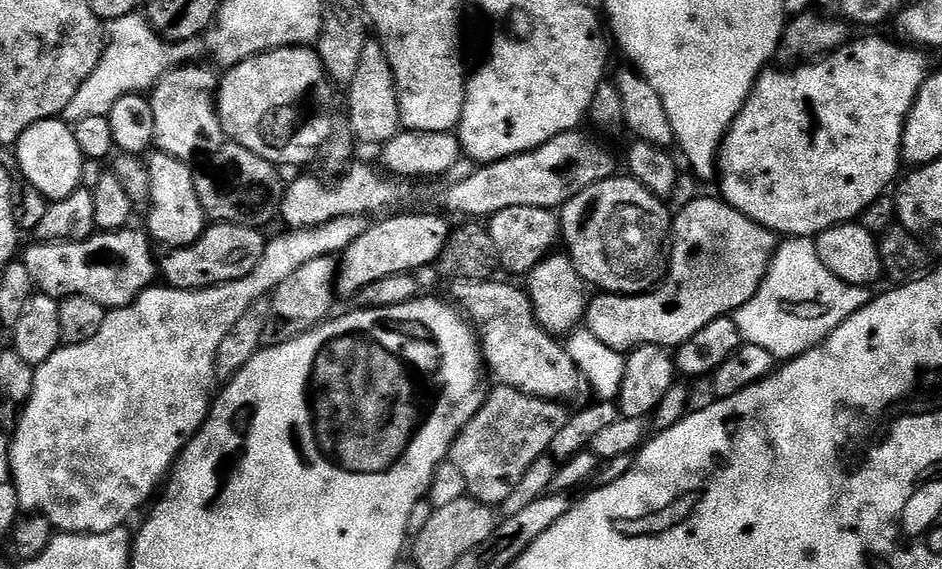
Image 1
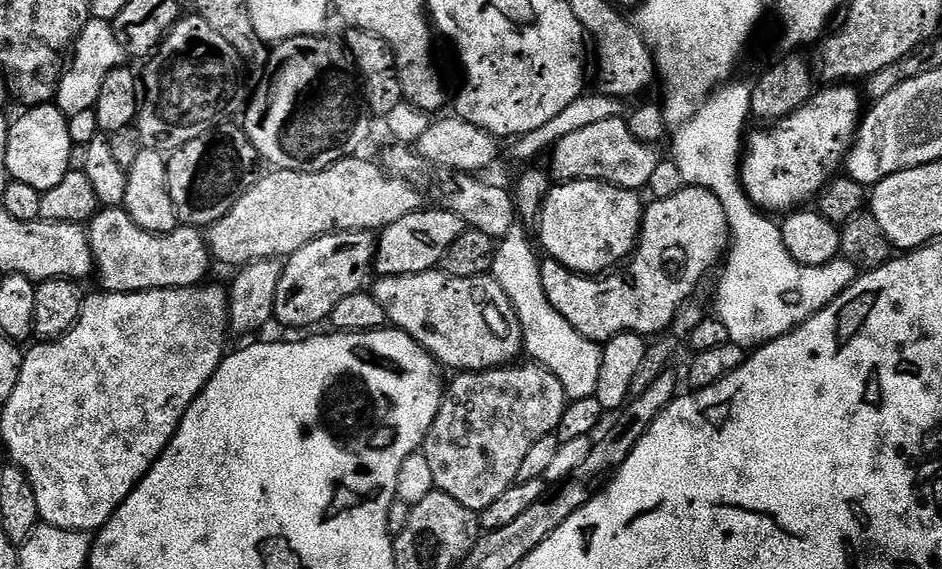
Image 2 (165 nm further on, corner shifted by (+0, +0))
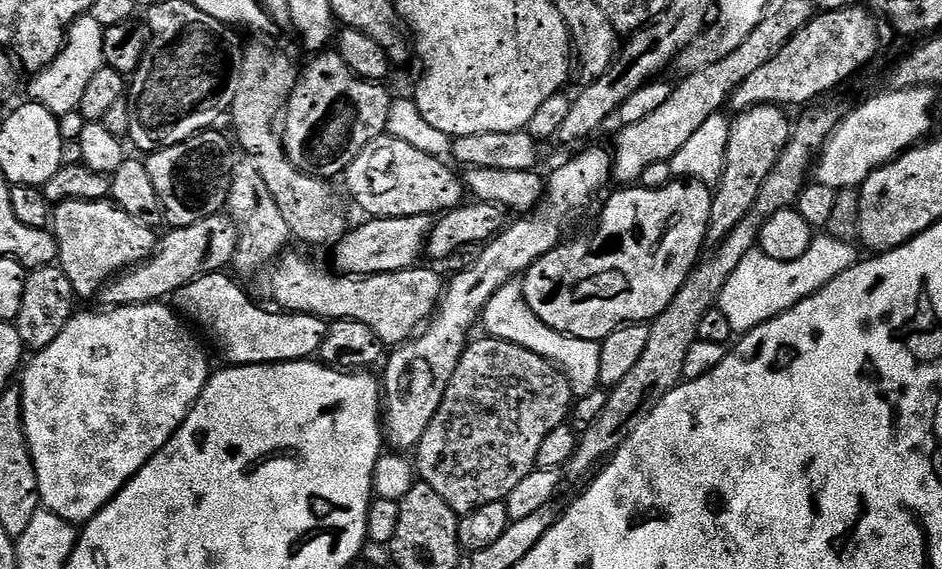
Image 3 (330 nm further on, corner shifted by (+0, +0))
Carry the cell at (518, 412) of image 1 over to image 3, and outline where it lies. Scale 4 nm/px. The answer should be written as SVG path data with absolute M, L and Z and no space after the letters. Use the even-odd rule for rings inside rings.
M473 339L465 347L462 358L446 386L446 394L442 398L438 410L434 414L430 426L426 426L426 434L422 434L419 444L414 449L414 468L418 473L419 479L423 483L430 485L434 490L434 494L442 497L458 514L472 512L476 508L486 506L487 503L507 501L510 490L514 490L514 486L518 486L518 482L522 482L522 478L526 478L531 472L537 471L536 459L538 458L538 449L541 448L542 441L546 439L546 434L550 434L550 430L562 426L569 419L574 403L572 388L568 385L568 379L565 378L563 372L555 364L550 363L549 360L543 360L538 354L534 354L522 346L514 346L505 340L483 339Z

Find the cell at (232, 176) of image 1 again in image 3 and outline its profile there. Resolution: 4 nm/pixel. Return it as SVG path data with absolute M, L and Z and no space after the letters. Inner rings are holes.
M220 130L200 132L197 136L191 136L186 142L178 142L169 148L147 153L146 163L150 182L154 182L160 209L164 211L163 223L168 224L169 229L194 226L194 222L202 222L202 218L210 218L225 211L230 183L228 140L222 133L216 131Z

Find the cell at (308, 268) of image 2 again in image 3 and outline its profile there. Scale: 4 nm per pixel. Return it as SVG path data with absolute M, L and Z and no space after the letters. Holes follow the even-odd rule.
M403 216L402 218L368 218L363 221L356 229L345 231L344 235L336 241L331 249L332 260L335 271L345 276L373 276L383 272L401 272L403 268L411 268L417 263L416 260L422 256L425 249L428 235L432 233L434 223L432 216Z

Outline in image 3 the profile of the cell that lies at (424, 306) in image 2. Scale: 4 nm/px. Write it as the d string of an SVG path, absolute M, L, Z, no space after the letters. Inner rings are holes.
M285 251L267 273L268 292L276 303L273 305L289 314L317 316L325 322L362 322L362 326L370 326L370 330L374 330L384 346L405 343L436 311L436 304L445 286L445 281L440 280L439 274L432 268L413 266L403 268L401 272L345 276L332 270L323 272L315 268L306 257L292 251Z

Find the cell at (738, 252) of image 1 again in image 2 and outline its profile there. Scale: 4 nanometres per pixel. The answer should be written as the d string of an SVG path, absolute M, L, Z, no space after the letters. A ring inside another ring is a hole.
M686 186L674 198L652 200L645 207L644 221L640 224L640 238L636 251L627 261L625 276L620 274L604 274L599 278L572 272L563 268L555 260L548 258L540 265L540 281L544 287L546 298L574 330L581 332L588 340L606 342L623 332L636 332L645 338L664 334L671 329L674 318L680 313L683 304L697 295L696 287L700 279L725 259L730 247L730 229L726 210L722 210L722 202L708 188Z

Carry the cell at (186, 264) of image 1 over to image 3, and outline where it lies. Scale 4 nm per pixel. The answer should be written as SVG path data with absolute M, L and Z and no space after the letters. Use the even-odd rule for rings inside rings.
M111 199L71 200L55 205L50 231L56 238L58 266L70 278L70 286L81 301L99 293L117 274L148 259L156 250L158 236L153 229L130 218Z

